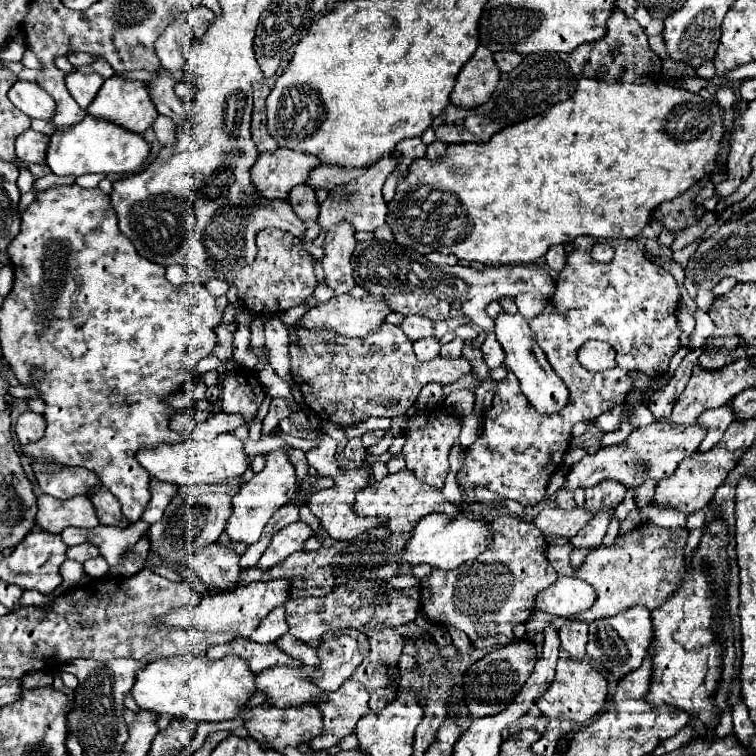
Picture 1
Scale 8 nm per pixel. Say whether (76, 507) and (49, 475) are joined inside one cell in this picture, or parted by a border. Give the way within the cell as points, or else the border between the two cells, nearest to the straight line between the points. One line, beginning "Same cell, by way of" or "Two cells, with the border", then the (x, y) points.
Two cells, with the border (44, 493), (46, 495), (52, 496), (53, 498), (59, 498), (59, 500), (68, 500), (74, 498), (75, 496), (89, 497)

